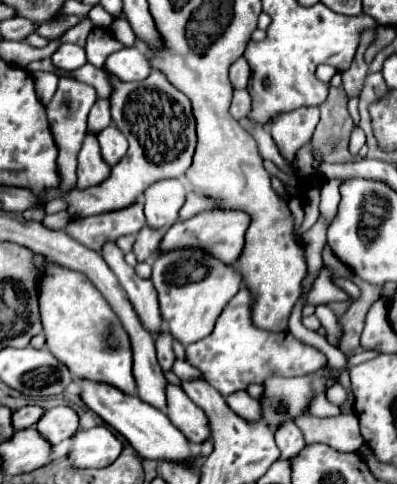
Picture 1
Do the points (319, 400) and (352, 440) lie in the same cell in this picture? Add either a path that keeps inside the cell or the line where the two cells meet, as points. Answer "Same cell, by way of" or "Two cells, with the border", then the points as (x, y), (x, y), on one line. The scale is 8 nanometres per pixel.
Two cells, with the border (305, 414), (326, 418), (336, 416), (341, 413)

